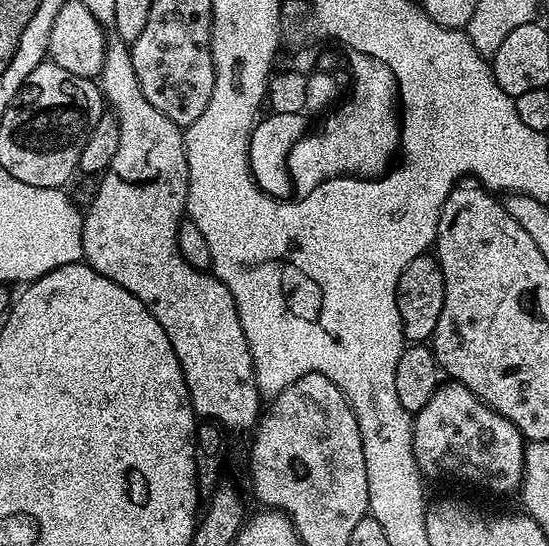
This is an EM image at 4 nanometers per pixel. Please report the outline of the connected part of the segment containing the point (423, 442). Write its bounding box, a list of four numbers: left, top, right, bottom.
[413,381,525,494]

